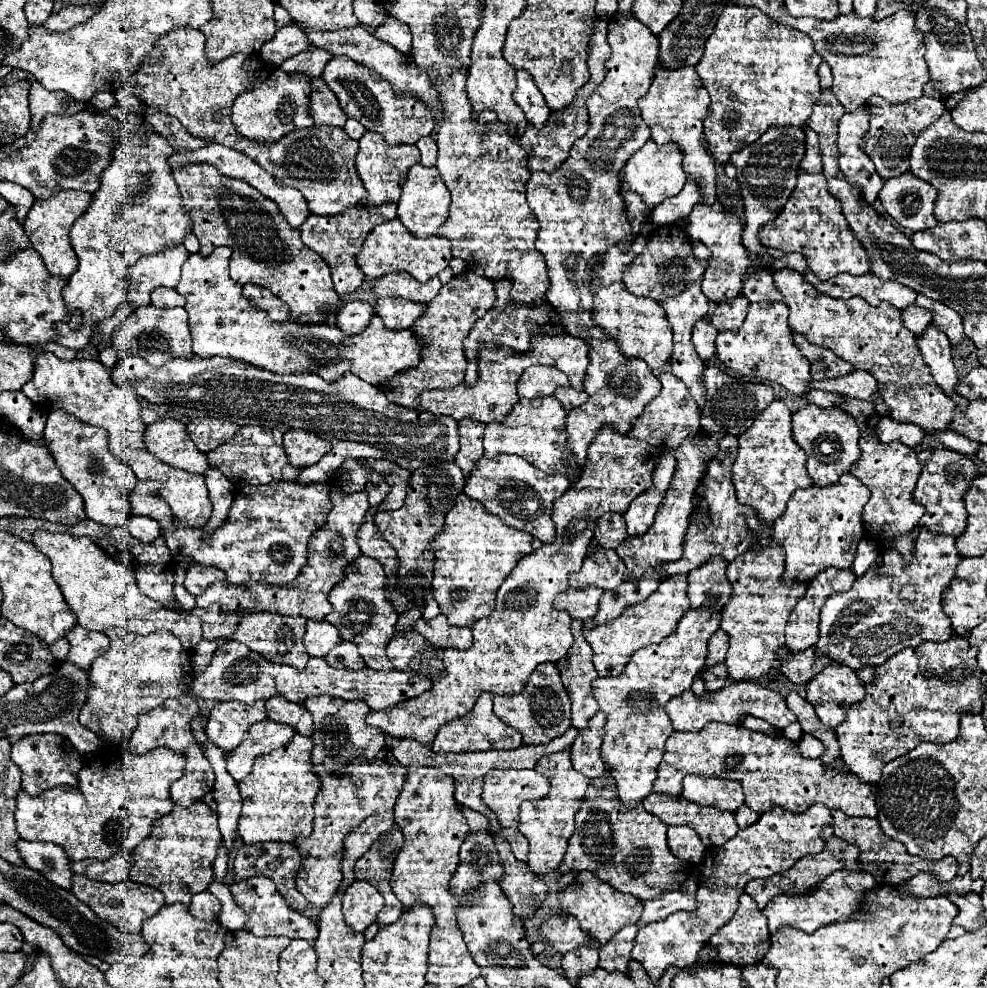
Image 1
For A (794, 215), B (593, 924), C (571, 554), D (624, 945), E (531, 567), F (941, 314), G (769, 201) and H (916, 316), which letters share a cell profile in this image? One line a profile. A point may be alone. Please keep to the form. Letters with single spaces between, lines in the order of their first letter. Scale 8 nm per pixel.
A
B
C E
D
F
G
H

